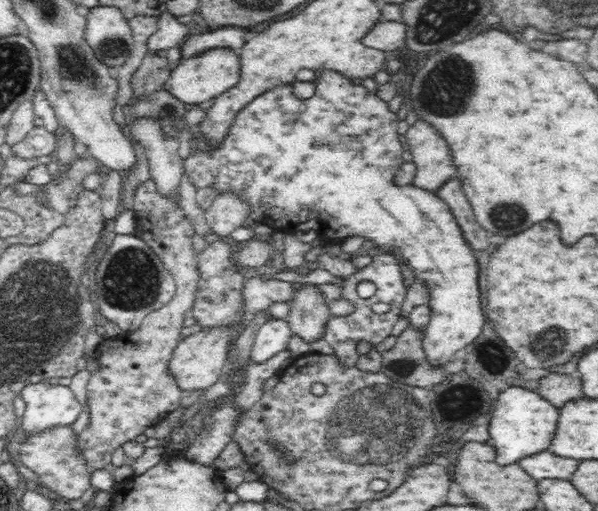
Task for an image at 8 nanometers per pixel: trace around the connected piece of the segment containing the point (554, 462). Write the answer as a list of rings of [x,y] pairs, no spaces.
[[[539,453],[537,457],[529,457],[529,461],[519,461],[519,465],[533,479],[571,479],[579,467],[579,461],[557,457],[553,453]]]

